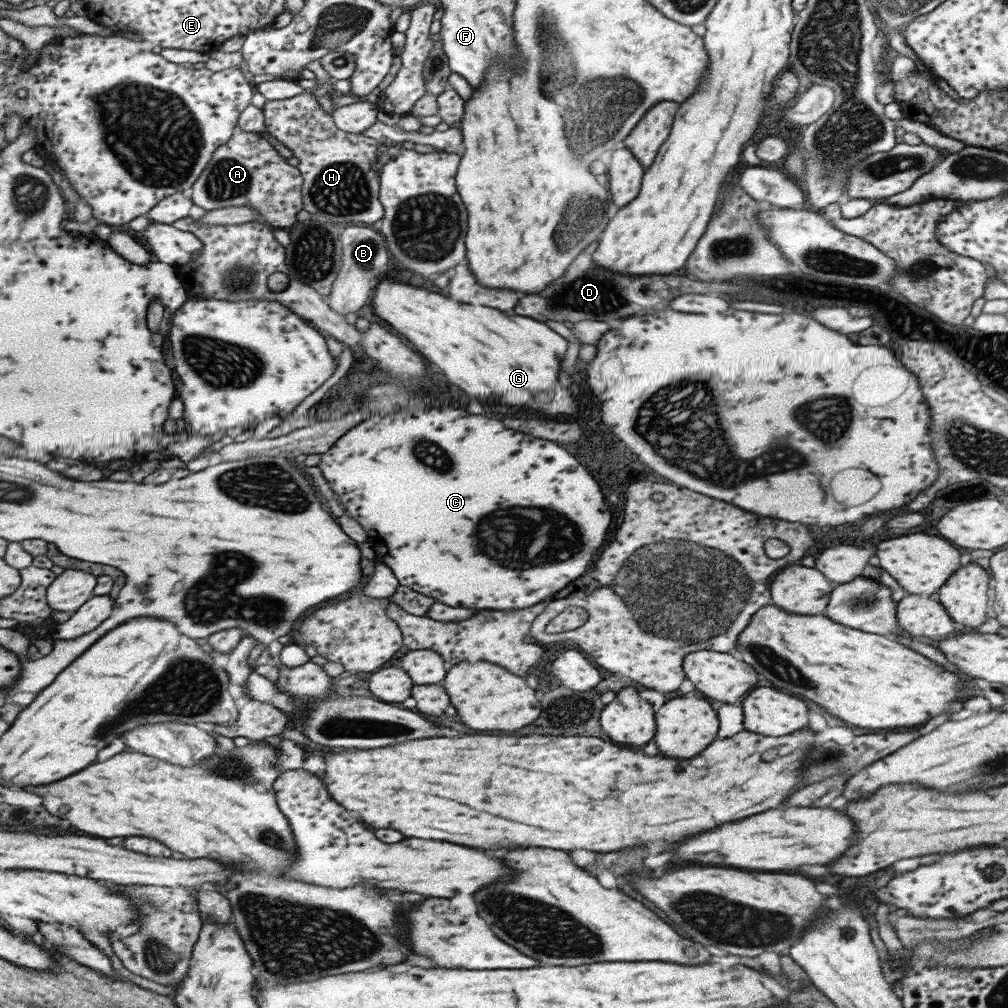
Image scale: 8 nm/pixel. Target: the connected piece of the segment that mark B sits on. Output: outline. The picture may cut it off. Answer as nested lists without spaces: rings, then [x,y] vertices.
[[[347,224],[341,227],[339,236],[342,260],[340,269],[332,282],[330,293],[326,297],[326,304],[333,312],[341,315],[357,312],[372,294],[376,280],[387,270],[389,254],[383,236],[376,227],[364,224]]]

